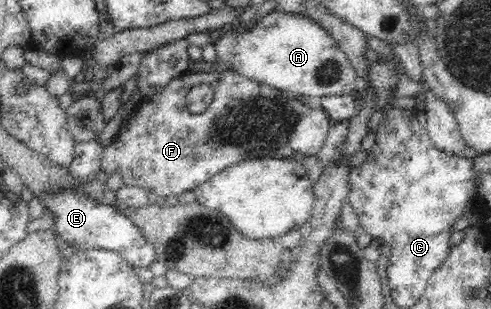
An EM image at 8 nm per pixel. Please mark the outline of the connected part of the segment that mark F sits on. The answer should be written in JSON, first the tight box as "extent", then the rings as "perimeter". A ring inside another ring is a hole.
{"extent":[100,70,333,197],"perimeter":[[[215,70],[208,71],[208,73],[193,73],[189,71],[184,75],[172,79],[166,87],[162,88],[160,93],[156,94],[153,98],[150,98],[149,102],[148,100],[139,102],[137,109],[129,118],[126,127],[122,132],[116,134],[113,142],[110,143],[109,146],[106,146],[104,151],[102,151],[102,155],[100,155],[100,169],[101,171],[105,171],[109,176],[118,171],[122,176],[124,186],[141,187],[142,189],[147,190],[152,197],[158,195],[160,195],[160,197],[170,197],[170,195],[178,196],[180,193],[184,193],[184,191],[196,189],[196,187],[201,183],[208,181],[213,175],[220,173],[220,171],[226,169],[226,167],[230,167],[230,165],[234,165],[234,163],[244,161],[244,159],[275,157],[276,159],[295,159],[296,161],[301,162],[305,157],[317,155],[325,144],[327,133],[331,128],[332,123],[333,122],[328,116],[328,113],[322,108],[314,109],[308,106],[304,98],[292,97],[285,92],[281,92],[280,90],[264,85],[263,83],[258,83],[252,79],[248,79],[234,71],[222,71],[222,73],[218,73],[218,71]],[[198,83],[210,84],[210,86],[215,89],[215,98],[202,112],[190,113],[188,108],[186,108],[185,95],[193,85],[198,85]]]}

